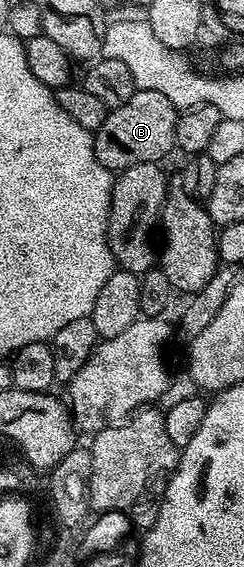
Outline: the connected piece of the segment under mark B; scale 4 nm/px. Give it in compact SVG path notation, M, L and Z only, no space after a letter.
M138 89L124 102L124 106L111 108L104 118L104 126L93 133L96 158L111 174L124 171L128 166L137 164L158 164L171 151L175 151L174 135L176 122L180 115L164 94L156 90Z

